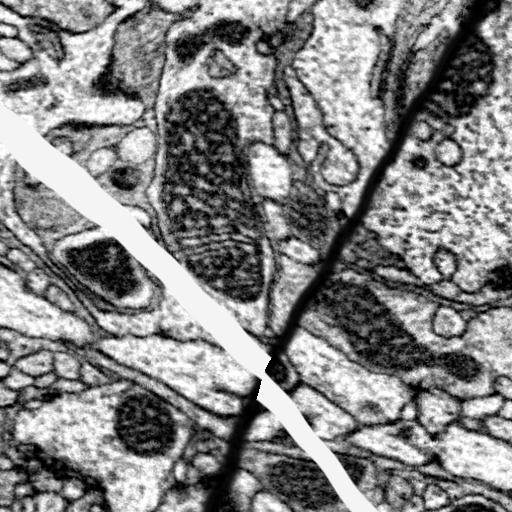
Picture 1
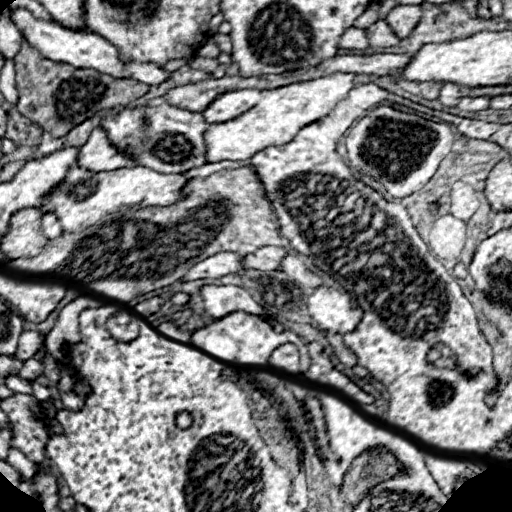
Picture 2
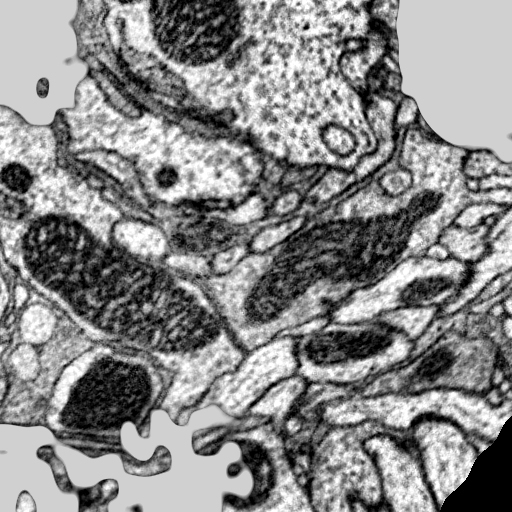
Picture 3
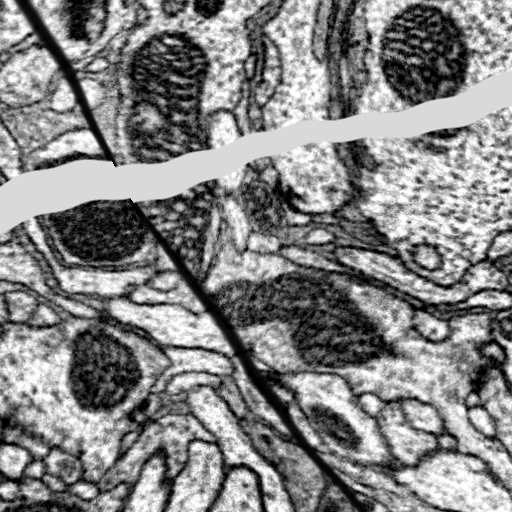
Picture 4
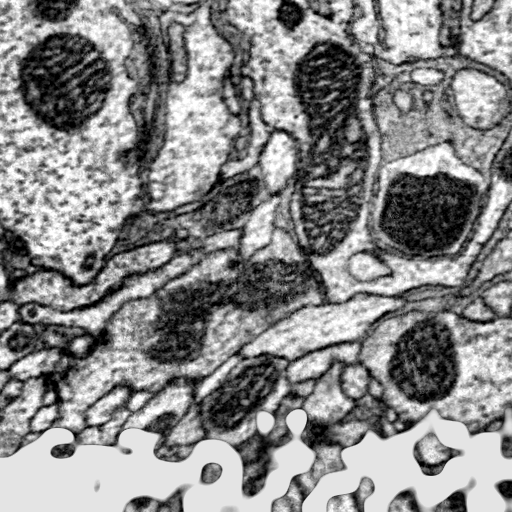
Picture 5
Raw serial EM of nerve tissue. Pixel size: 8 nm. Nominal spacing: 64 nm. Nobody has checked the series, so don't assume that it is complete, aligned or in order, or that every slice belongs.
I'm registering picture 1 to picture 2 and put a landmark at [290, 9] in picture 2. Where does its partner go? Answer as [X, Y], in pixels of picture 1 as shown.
[120, 435]

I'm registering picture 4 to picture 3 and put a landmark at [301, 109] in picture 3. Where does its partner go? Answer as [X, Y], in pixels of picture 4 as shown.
[427, 219]

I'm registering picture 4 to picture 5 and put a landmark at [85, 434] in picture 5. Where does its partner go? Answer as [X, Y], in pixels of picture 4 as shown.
[433, 437]

